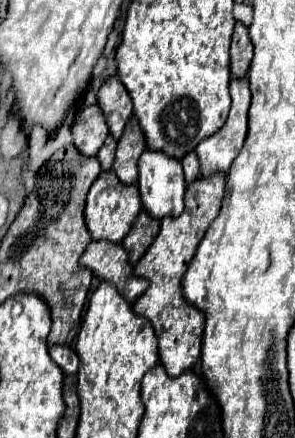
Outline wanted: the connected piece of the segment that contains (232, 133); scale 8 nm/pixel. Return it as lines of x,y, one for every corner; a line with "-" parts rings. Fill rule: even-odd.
233,77
231,79
231,111
229,111
229,117
225,121
225,125
213,133
211,137
203,139
199,145
197,145
197,157
199,157
199,163
201,163
201,177
207,177
215,171
223,171
227,173
233,159
239,155
243,143
245,143
245,135
247,135
247,113
249,113
249,105
251,105
251,91
249,91
249,79
247,77

